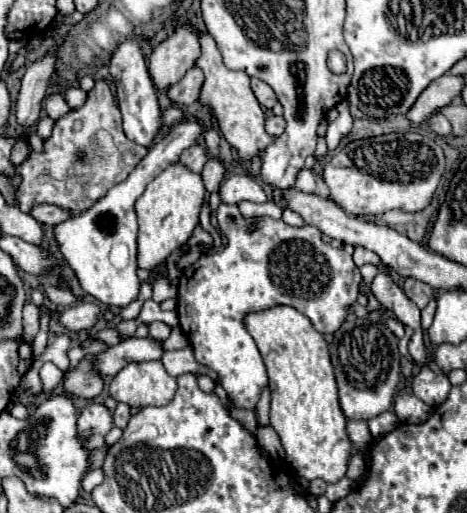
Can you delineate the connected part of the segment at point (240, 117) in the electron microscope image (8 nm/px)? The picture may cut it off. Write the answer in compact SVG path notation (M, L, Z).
M201 33L199 41L203 53L197 59L197 67L201 67L205 73L205 83L199 101L217 113L221 135L229 141L231 147L237 149L241 159L259 157L261 151L265 151L277 137L267 135L265 131L265 113L249 87L249 75L243 71L231 71L223 65L223 57L209 33Z

